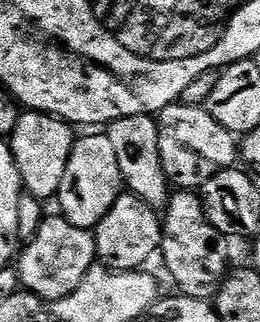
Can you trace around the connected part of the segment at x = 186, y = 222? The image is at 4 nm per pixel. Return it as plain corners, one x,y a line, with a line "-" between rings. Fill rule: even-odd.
177,190
170,195
169,203
163,209
159,260
165,263
165,268
177,287
174,289
180,295
207,301
216,297
222,280
231,268
229,244
230,237
211,226
201,197
196,191

